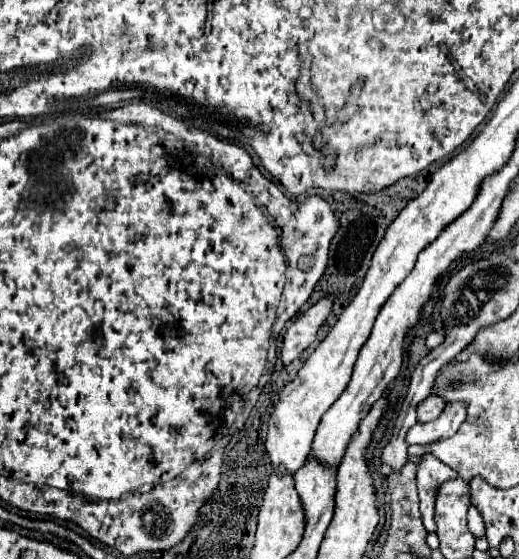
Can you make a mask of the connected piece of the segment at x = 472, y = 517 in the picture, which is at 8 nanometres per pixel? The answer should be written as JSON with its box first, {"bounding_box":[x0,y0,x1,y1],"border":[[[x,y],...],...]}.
{"bounding_box":[468,509,484,537],"border":[[[472,509],[468,511],[468,527],[470,531],[476,535],[476,537],[482,537],[484,535],[484,523],[482,523],[482,517],[478,513],[478,509]]]}

